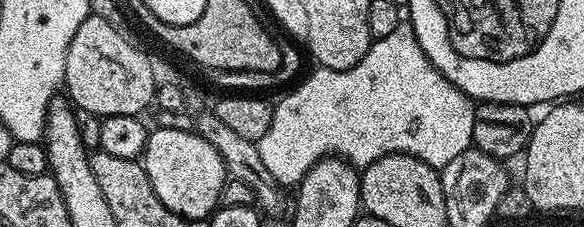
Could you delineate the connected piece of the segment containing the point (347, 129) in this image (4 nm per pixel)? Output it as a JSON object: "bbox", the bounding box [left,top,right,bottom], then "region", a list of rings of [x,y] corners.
{"bbox":[257,22,476,186],"region":[[[401,22],[393,34],[372,40],[371,48],[365,58],[357,62],[357,66],[344,72],[321,67],[316,67],[314,71],[308,80],[300,79],[279,105],[274,105],[271,126],[257,142],[265,170],[269,170],[281,186],[297,186],[307,171],[327,156],[337,156],[355,169],[362,170],[389,154],[409,154],[441,170],[453,162],[457,154],[472,147],[476,105],[471,97],[457,90],[453,82],[441,75],[433,62],[429,62],[410,23]]]}

